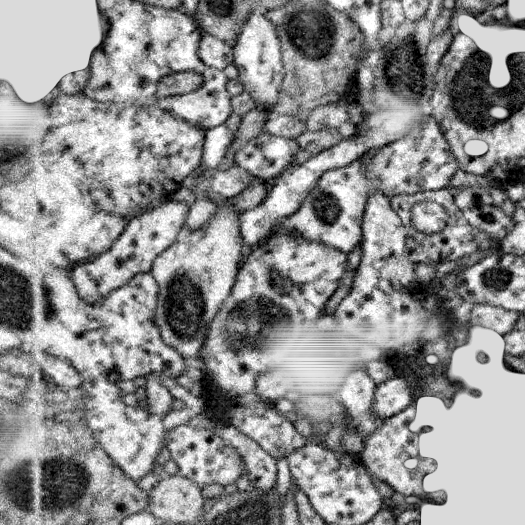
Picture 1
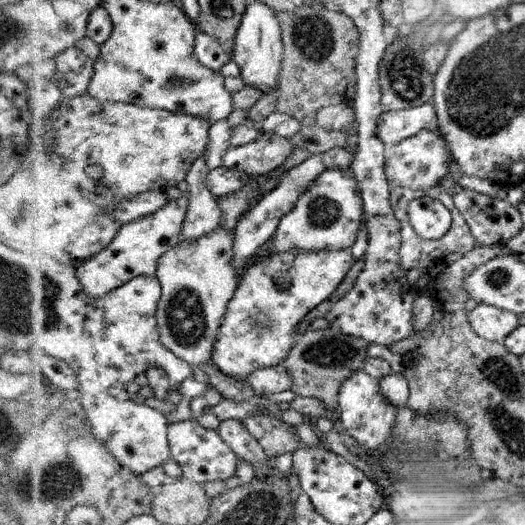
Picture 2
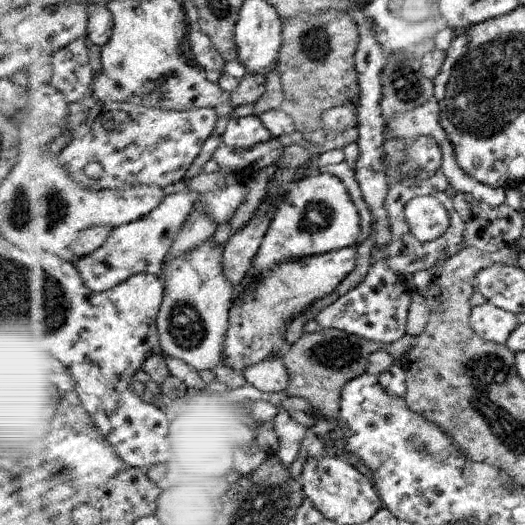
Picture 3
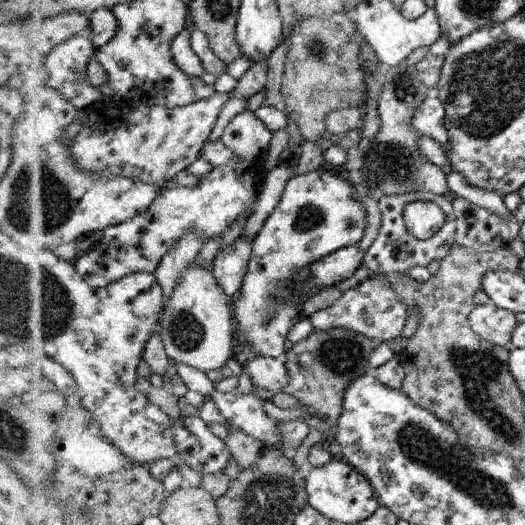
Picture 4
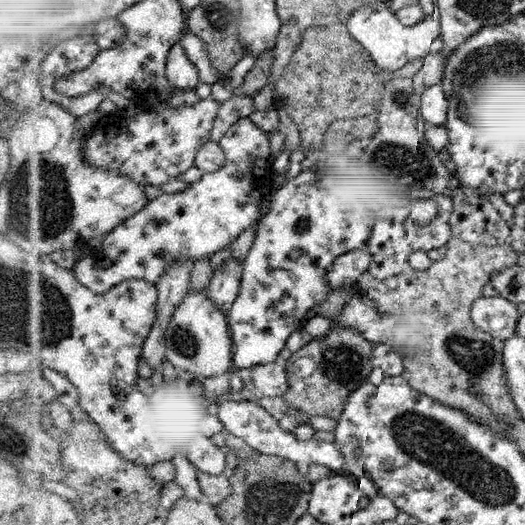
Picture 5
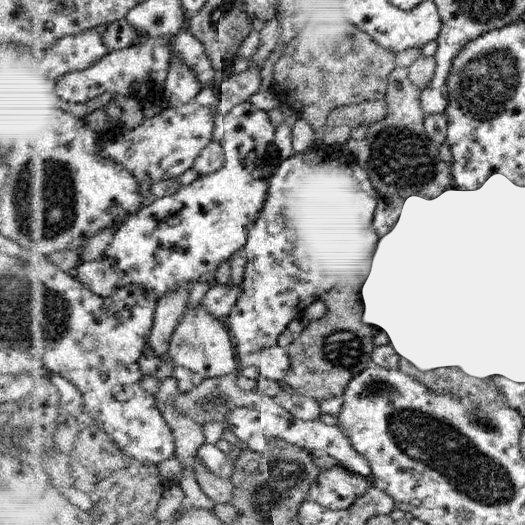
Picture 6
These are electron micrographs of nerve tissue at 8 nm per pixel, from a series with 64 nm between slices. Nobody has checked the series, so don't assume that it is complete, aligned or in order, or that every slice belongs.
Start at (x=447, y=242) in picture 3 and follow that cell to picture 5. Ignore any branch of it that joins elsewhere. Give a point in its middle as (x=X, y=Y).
(x=393, y=251)

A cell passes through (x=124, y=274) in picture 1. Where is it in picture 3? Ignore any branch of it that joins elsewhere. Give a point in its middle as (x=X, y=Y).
(x=142, y=247)

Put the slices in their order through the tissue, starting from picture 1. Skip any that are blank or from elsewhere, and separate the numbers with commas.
1, 2, 3, 4, 5, 6

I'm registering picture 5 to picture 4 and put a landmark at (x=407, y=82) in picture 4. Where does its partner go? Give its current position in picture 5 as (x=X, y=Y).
(x=406, y=89)

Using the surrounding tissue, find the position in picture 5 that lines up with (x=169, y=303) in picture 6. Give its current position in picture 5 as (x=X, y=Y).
(x=167, y=301)

